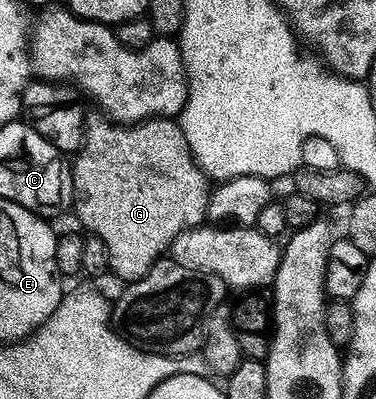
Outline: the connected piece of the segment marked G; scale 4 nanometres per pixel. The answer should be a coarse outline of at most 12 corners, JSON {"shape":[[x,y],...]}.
{"shape":[[87,111],[72,212],[139,280],[207,219],[171,117]]}

